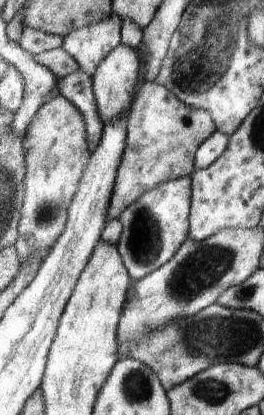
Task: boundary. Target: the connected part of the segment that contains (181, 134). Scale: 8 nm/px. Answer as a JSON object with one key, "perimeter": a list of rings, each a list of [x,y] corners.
{"perimeter":[[[157,81],[142,84],[128,118],[128,149],[119,171],[109,221],[120,219],[132,204],[160,184],[183,175],[193,175],[195,153],[217,131],[210,113],[184,104]]]}

